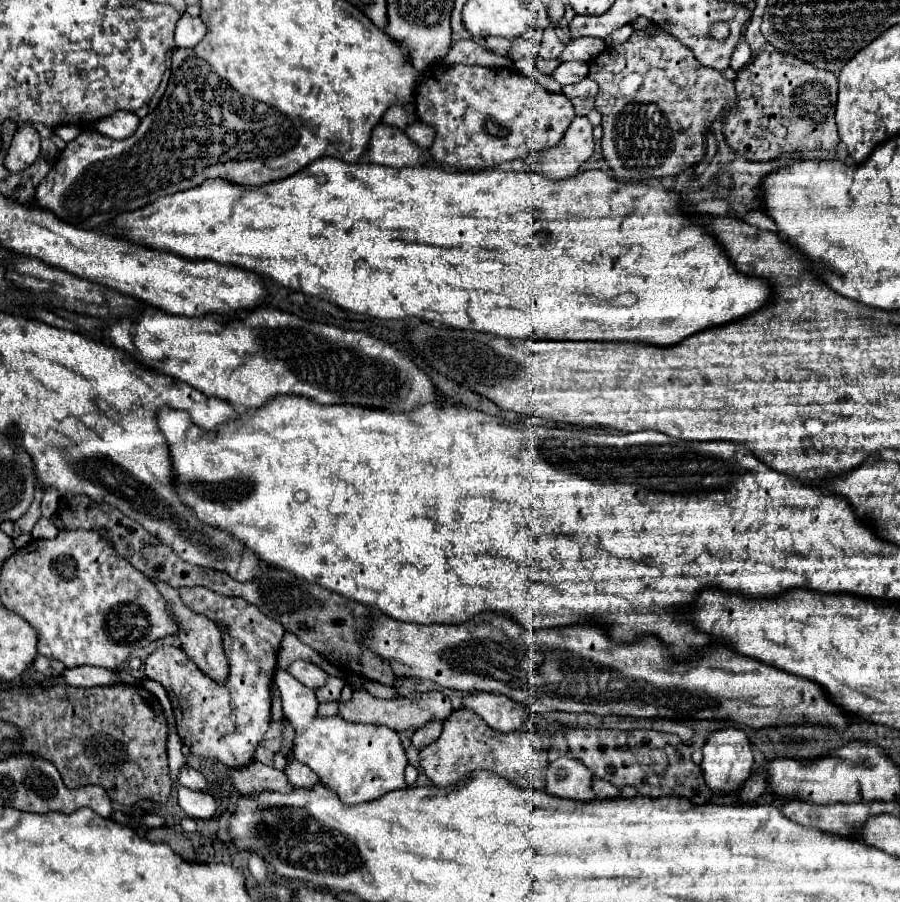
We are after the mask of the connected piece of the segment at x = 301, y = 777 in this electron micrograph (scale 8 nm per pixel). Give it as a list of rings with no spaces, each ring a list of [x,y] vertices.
[[[297,759],[287,765],[285,775],[287,775],[287,779],[289,779],[295,787],[301,787],[301,789],[311,789],[311,787],[315,787],[315,785],[319,783],[317,773],[311,771],[307,765],[299,763]]]

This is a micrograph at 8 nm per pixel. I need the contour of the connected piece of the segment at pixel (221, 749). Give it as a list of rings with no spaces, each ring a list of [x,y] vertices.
[[[183,587],[181,597],[197,613],[215,619],[215,623],[227,623],[223,641],[227,645],[225,653],[231,665],[229,681],[225,685],[211,681],[181,648],[166,645],[145,659],[145,675],[167,689],[177,719],[177,733],[181,741],[189,745],[191,753],[197,757],[211,757],[227,767],[239,769],[247,761],[255,761],[255,749],[269,727],[269,689],[285,629],[281,623],[271,621],[255,605],[239,597],[217,595],[205,587]]]

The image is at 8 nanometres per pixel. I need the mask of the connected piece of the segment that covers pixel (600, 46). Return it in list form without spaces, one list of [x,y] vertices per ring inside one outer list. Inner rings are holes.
[[[579,37],[573,39],[565,51],[561,53],[562,62],[565,61],[593,61],[601,51],[605,49],[605,41],[603,39],[595,39],[595,37]]]

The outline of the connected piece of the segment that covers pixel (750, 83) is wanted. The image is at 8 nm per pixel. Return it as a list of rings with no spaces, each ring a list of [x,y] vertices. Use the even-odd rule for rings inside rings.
[[[761,51],[737,73],[733,85],[739,97],[739,107],[727,115],[727,125],[723,125],[723,137],[731,151],[747,161],[759,163],[795,151],[837,151],[837,77],[831,71],[815,69],[787,53]]]

